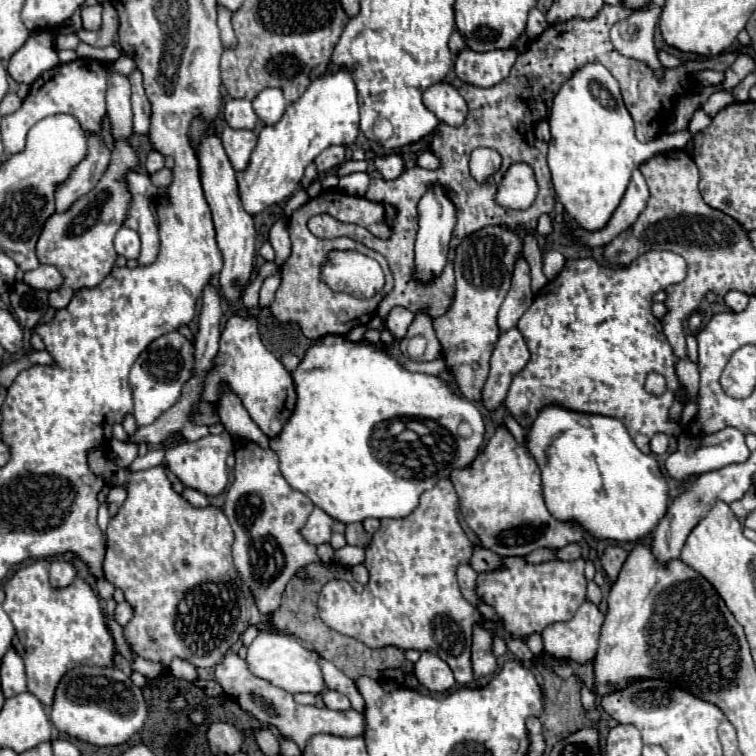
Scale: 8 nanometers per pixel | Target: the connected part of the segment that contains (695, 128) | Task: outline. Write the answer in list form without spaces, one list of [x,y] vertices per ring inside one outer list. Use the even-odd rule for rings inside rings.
[[[698,108],[696,112],[694,112],[694,116],[692,116],[692,120],[690,120],[690,132],[692,134],[696,134],[696,132],[700,132],[700,130],[704,130],[708,124],[710,124],[710,116],[706,116],[706,112],[702,112],[702,108]]]

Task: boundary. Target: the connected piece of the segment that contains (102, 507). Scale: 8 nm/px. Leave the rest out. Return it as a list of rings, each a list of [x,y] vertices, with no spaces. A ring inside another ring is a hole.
[[[105,501],[99,505],[97,521],[100,529],[104,534],[104,539],[106,540],[106,528],[108,527],[108,523],[110,520],[109,510],[108,510],[108,502]]]

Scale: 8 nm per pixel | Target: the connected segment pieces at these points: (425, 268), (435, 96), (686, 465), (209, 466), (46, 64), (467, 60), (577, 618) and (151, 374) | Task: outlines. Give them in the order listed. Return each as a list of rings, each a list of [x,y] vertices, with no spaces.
[[[434,186],[422,196],[422,200],[418,204],[418,226],[420,226],[420,230],[418,230],[418,238],[416,238],[416,278],[426,282],[426,280],[442,274],[442,270],[446,266],[452,230],[456,226],[456,208],[448,200],[442,186]]]
[[[438,82],[424,92],[424,104],[432,110],[440,122],[448,126],[462,126],[468,114],[466,100],[458,90],[446,82]]]
[[[724,428],[720,432],[704,436],[702,440],[688,438],[688,436],[682,434],[680,440],[678,440],[678,450],[674,454],[670,454],[668,460],[666,460],[666,470],[672,478],[686,480],[692,474],[704,474],[704,472],[710,472],[710,470],[724,468],[728,464],[746,462],[748,456],[750,456],[750,452],[748,452],[748,446],[744,442],[744,434],[738,428]]]
[[[228,432],[222,434],[208,434],[196,442],[184,442],[172,450],[166,452],[166,464],[168,470],[174,472],[184,486],[194,488],[206,496],[216,496],[222,494],[226,484],[228,484],[228,466],[226,458],[232,450],[232,436]]]
[[[34,32],[8,60],[8,72],[16,82],[32,84],[42,72],[58,66],[58,52],[50,32]]]
[[[464,48],[456,54],[454,70],[462,82],[480,88],[490,88],[506,80],[516,58],[518,52],[514,52],[514,48],[490,50],[490,52],[474,52],[470,48]]]
[[[584,602],[572,620],[548,624],[542,630],[544,652],[554,658],[590,662],[596,656],[604,614],[592,602]]]
[[[170,332],[156,338],[134,362],[130,370],[130,388],[134,396],[134,418],[138,426],[146,426],[154,422],[162,412],[176,404],[180,398],[182,386],[192,376],[194,366],[194,346],[180,334]]]

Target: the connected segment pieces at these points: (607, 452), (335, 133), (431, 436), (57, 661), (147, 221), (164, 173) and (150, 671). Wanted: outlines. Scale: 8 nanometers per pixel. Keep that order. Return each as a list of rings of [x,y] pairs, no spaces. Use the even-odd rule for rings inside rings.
[[[546,406],[530,426],[526,446],[542,470],[550,514],[582,526],[596,540],[638,542],[654,532],[668,510],[668,478],[652,454],[636,448],[618,418]]]
[[[326,70],[314,78],[306,92],[288,104],[280,122],[262,128],[258,146],[252,152],[246,170],[238,172],[240,198],[250,214],[258,214],[264,206],[278,204],[298,190],[304,170],[314,158],[334,144],[352,144],[358,136],[358,92],[350,70]]]
[[[322,336],[322,340],[316,340],[304,354],[304,358],[300,360],[300,364],[292,370],[292,380],[296,386],[296,408],[290,416],[290,420],[284,424],[282,432],[274,438],[270,438],[270,448],[278,454],[280,458],[280,470],[286,478],[286,482],[306,494],[314,506],[322,508],[326,514],[330,514],[334,520],[342,522],[342,524],[350,524],[350,522],[362,522],[364,518],[404,518],[410,512],[414,512],[418,508],[418,500],[420,494],[434,488],[434,484],[442,478],[448,478],[452,470],[458,468],[468,468],[474,462],[474,456],[478,454],[480,446],[484,444],[484,420],[480,410],[466,400],[462,394],[458,394],[448,382],[444,382],[438,376],[430,376],[430,374],[420,374],[420,372],[408,372],[398,360],[394,360],[392,356],[386,354],[386,350],[382,348],[374,348],[370,346],[372,342],[360,340],[360,342],[352,342],[346,336]],[[466,422],[472,428],[472,434],[468,438],[458,436],[458,426]]]
[[[36,560],[24,568],[20,568],[6,584],[6,600],[4,610],[10,616],[14,628],[16,628],[16,652],[22,656],[26,666],[26,678],[28,678],[28,692],[32,692],[42,704],[52,706],[54,690],[58,686],[58,680],[74,666],[114,666],[114,644],[112,634],[108,632],[108,626],[104,622],[98,596],[84,580],[74,580],[68,588],[52,590],[48,582],[48,560]]]
[[[130,202],[128,214],[126,214],[126,226],[136,230],[140,240],[142,240],[142,252],[138,262],[140,264],[150,264],[156,260],[158,254],[158,226],[154,220],[154,212],[152,212],[152,202]]]
[[[165,167],[157,173],[150,175],[150,179],[157,187],[168,187],[172,181],[172,171]]]
[[[132,656],[132,670],[140,672],[140,674],[144,674],[144,676],[158,676],[158,674],[162,674],[166,668],[160,666],[160,664],[148,662],[148,660],[140,658],[140,656]]]

